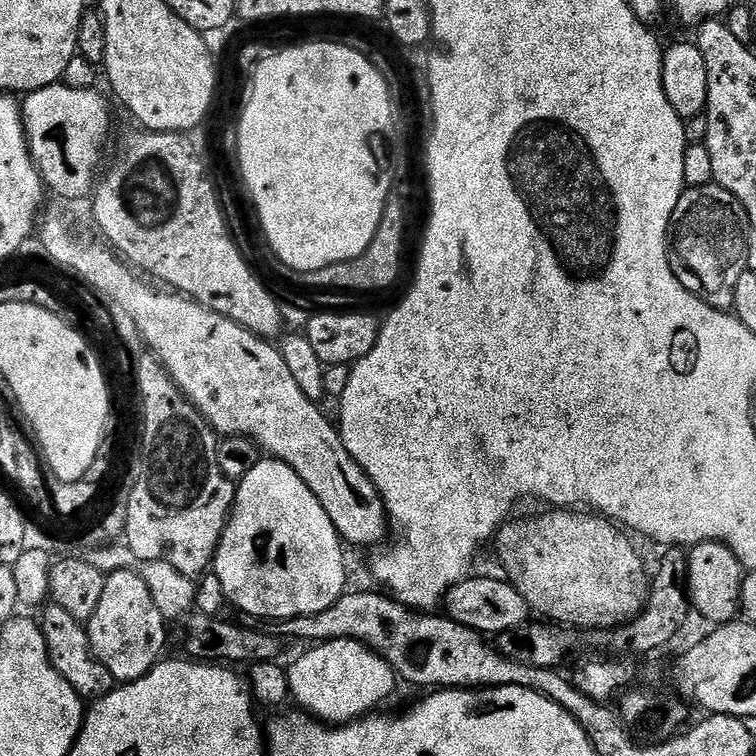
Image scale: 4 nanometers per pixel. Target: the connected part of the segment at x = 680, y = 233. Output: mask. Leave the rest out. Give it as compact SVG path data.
M715 182L697 188L685 187L668 223L668 261L672 273L686 290L690 290L690 294L694 294L712 308L731 309L734 302L734 286L738 286L738 278L742 278L742 274L749 271L748 215L742 202L738 202L738 198L730 194L730 190Z

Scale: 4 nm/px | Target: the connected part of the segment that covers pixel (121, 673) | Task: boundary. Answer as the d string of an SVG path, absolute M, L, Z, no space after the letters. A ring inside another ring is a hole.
M118 570L105 575L102 602L98 602L98 610L94 610L86 627L98 662L102 662L118 682L142 678L165 655L169 625L162 614L158 614L158 606L154 606L154 598L150 598L150 589L142 582L139 571Z

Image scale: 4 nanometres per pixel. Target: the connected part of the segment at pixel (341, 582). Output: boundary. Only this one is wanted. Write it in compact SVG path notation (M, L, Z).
M261 458L238 481L236 503L216 548L214 573L220 579L221 590L228 595L225 597L251 615L263 618L316 615L334 606L349 587L344 551L345 545L334 530L334 522L322 510L322 502L314 498L310 486L288 464L275 458Z

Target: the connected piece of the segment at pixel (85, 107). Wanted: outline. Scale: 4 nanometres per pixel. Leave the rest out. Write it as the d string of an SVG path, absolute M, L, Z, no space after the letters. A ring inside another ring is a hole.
M61 82L34 90L23 97L28 149L45 189L51 195L53 192L64 200L91 197L94 191L92 171L101 167L100 140L106 139L112 132L112 108L108 105L109 97L105 96L96 88L78 90Z

